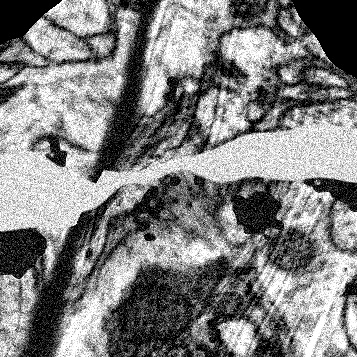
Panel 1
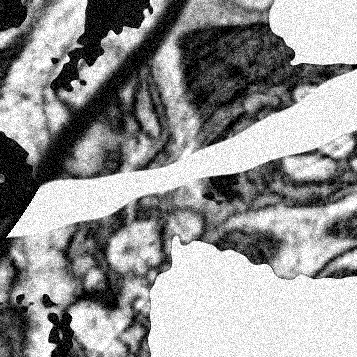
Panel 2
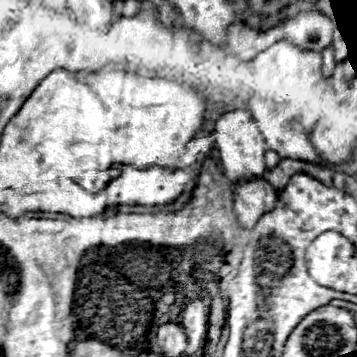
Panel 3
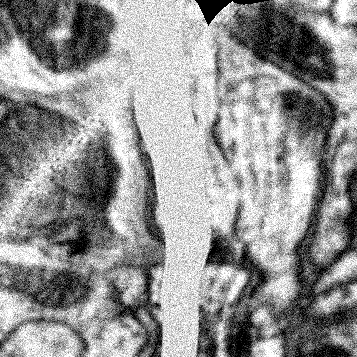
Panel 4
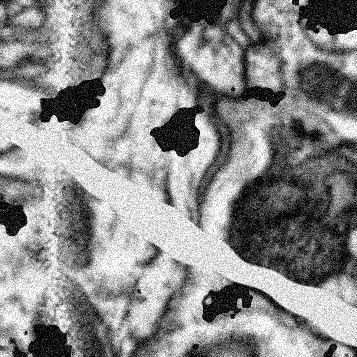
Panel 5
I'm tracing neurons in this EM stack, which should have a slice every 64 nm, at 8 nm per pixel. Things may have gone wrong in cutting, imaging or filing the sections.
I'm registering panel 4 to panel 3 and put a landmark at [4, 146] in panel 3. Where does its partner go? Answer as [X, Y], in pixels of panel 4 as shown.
[263, 60]

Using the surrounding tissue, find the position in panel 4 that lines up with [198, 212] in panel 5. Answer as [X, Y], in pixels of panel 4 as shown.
[142, 152]

